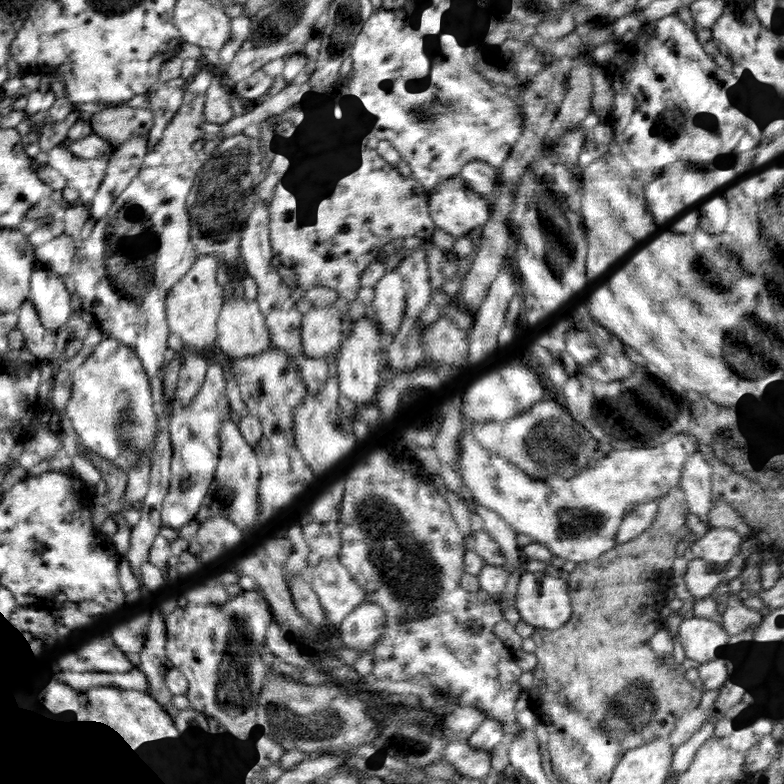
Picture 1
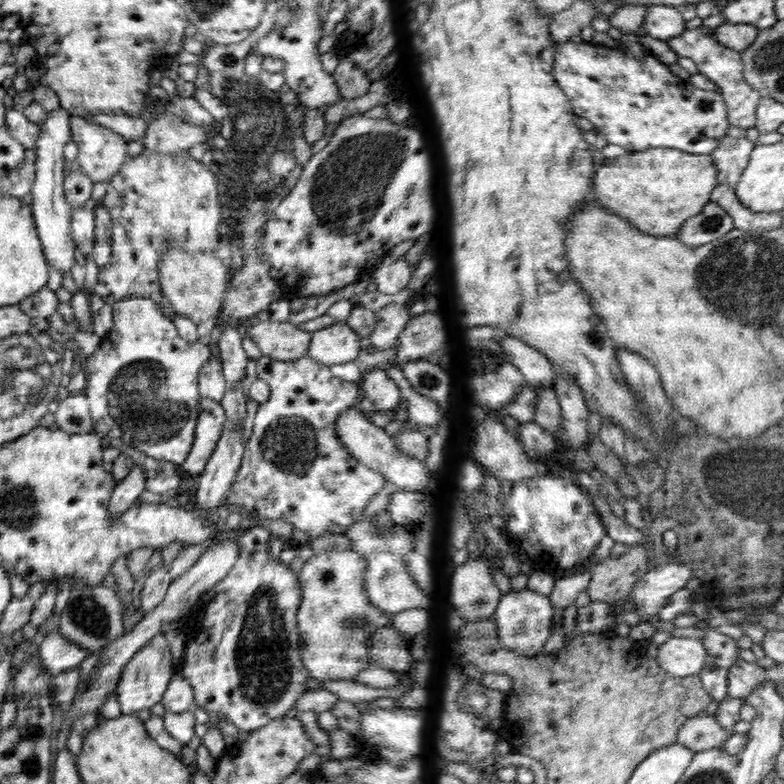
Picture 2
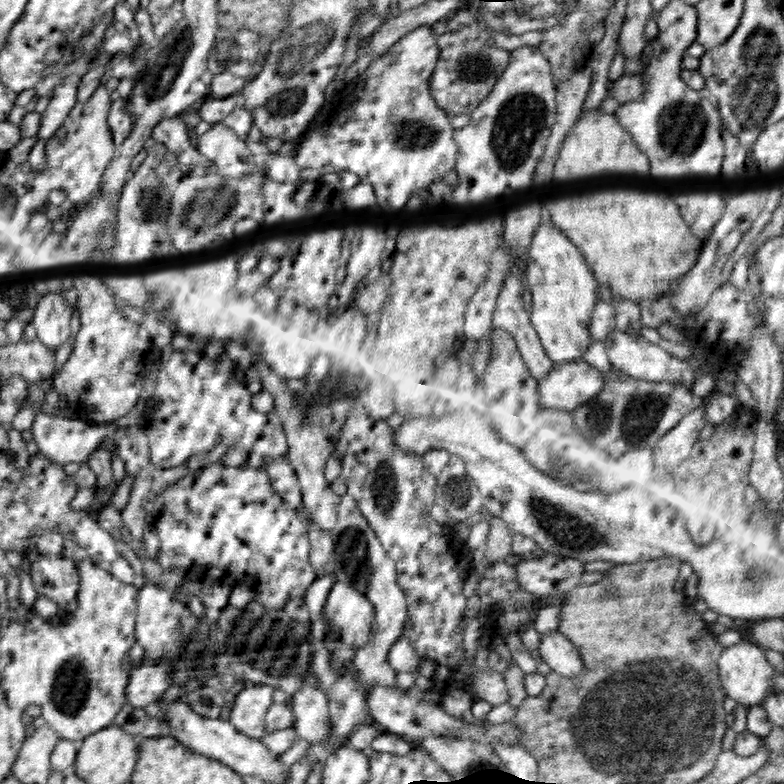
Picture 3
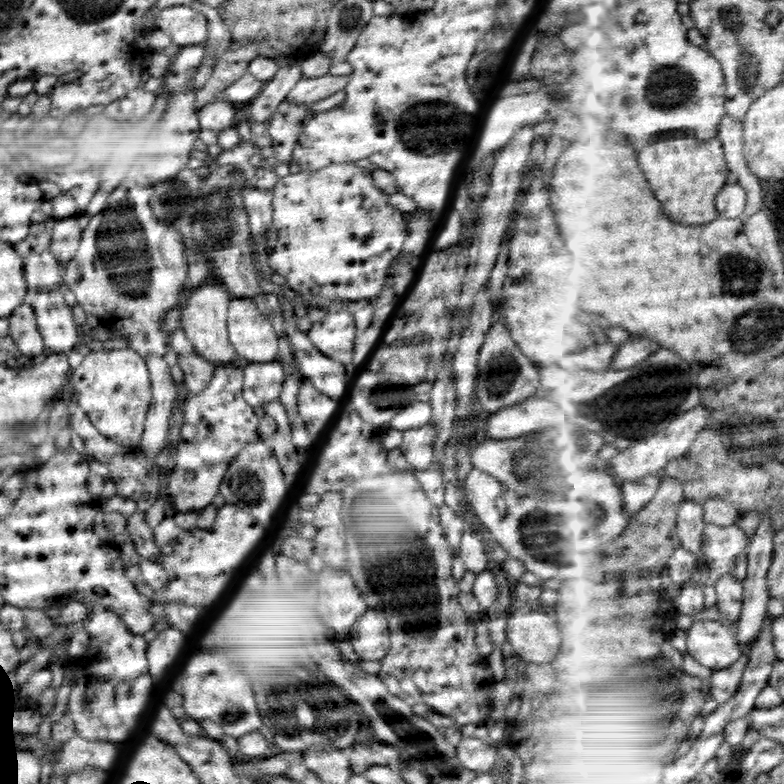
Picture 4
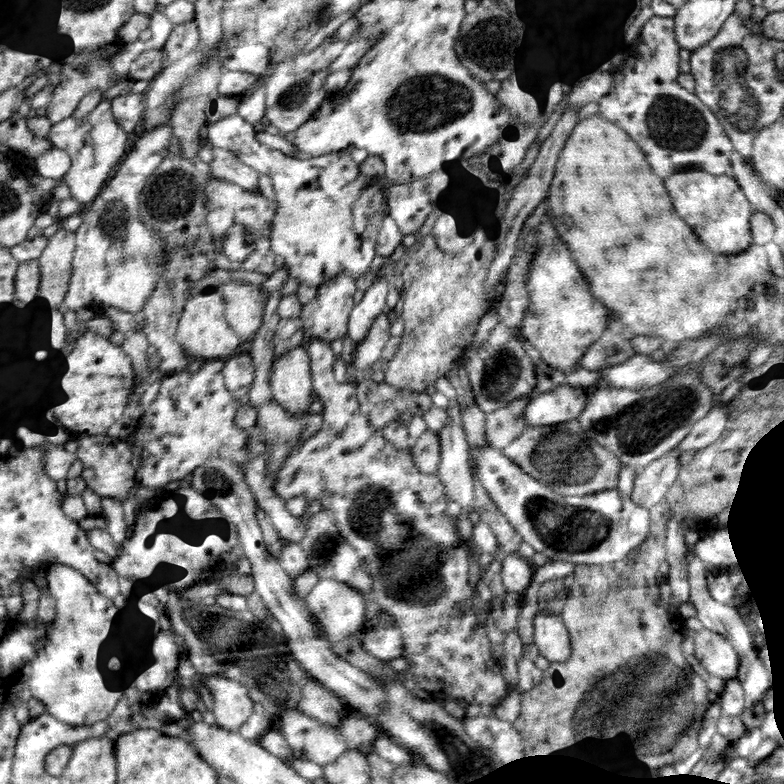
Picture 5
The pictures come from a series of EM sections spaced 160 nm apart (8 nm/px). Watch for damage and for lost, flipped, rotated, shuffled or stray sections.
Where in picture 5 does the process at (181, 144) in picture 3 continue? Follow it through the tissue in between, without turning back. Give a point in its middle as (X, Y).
(227, 166)

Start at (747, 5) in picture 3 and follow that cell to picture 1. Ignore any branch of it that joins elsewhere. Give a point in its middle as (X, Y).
(756, 52)

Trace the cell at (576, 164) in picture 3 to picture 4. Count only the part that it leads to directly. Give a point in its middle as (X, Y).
(702, 291)

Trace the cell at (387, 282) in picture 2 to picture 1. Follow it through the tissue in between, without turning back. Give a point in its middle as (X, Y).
(389, 303)

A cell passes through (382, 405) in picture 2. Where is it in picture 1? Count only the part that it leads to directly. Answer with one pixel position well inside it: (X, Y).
(359, 366)

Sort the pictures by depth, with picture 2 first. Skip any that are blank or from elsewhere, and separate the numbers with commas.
2, 1, 4, 5, 3

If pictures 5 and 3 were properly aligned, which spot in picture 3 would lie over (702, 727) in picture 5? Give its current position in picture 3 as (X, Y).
(716, 742)

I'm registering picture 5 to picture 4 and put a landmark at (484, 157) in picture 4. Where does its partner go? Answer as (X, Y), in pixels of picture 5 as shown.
(506, 151)

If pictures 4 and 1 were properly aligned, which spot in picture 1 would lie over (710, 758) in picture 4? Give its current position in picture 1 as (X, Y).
(704, 753)

